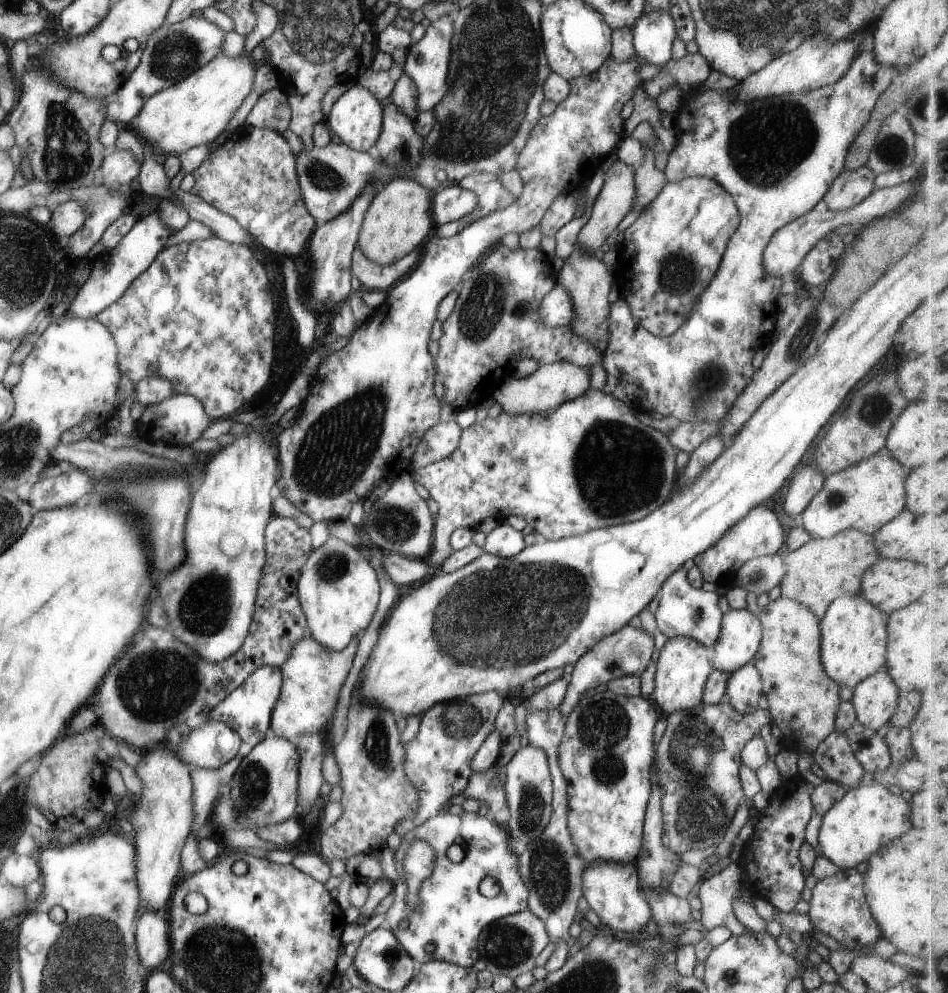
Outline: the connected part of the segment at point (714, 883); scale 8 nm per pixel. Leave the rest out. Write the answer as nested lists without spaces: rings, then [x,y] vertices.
[[[733,860],[718,874],[702,880],[695,890],[695,895],[702,901],[700,924],[704,926],[704,931],[709,932],[718,926],[726,926],[737,936],[746,934],[749,929],[740,923],[733,911],[733,900],[742,882],[742,868]]]

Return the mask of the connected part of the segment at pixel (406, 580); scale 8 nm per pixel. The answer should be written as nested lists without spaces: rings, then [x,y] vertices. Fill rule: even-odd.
[[[383,554],[382,566],[388,576],[399,586],[412,585],[428,575],[428,562],[414,560],[398,554]]]

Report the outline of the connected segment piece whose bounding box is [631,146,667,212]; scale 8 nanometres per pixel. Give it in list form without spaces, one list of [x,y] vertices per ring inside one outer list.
[[[649,146],[644,150],[644,161],[636,169],[634,174],[634,183],[636,184],[635,204],[631,210],[641,211],[660,194],[660,190],[666,186],[666,176],[663,171],[655,168],[657,159],[657,149],[651,149]]]

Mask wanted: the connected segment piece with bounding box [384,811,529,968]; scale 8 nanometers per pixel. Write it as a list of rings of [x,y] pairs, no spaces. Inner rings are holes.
[[[463,811],[458,815],[449,813],[438,814],[433,818],[428,818],[421,826],[412,828],[410,832],[406,832],[401,837],[402,842],[394,852],[396,869],[398,871],[398,880],[393,886],[394,902],[392,906],[386,910],[386,919],[384,926],[396,936],[396,940],[406,952],[414,958],[415,961],[426,963],[432,960],[445,961],[457,966],[466,968],[474,967],[474,964],[479,960],[478,938],[482,933],[482,928],[486,924],[490,924],[498,918],[505,918],[506,916],[521,912],[527,909],[528,894],[525,883],[518,872],[518,855],[510,852],[510,834],[505,826],[502,826],[494,821],[490,822],[485,816],[480,816],[478,813]],[[412,840],[426,840],[437,853],[437,863],[434,864],[434,872],[426,882],[422,882],[422,886],[418,890],[418,908],[410,908],[406,902],[408,896],[408,886],[405,878],[403,877],[403,861],[406,856],[406,850],[410,848]],[[455,843],[461,843],[465,850],[465,856],[462,862],[451,862],[447,856],[448,848]],[[486,877],[492,877],[500,886],[500,892],[492,898],[482,896],[479,891],[479,885]],[[408,919],[410,925],[404,930],[400,930],[399,922]],[[426,944],[434,944],[436,950],[434,952],[426,952],[424,947]]]

